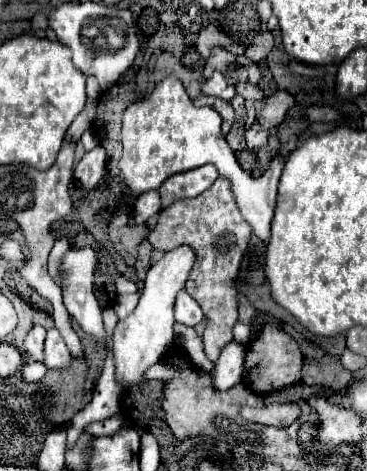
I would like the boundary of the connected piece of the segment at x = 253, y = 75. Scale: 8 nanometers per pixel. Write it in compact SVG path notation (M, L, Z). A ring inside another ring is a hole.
M239 56L239 64L243 64L249 70L249 82L257 84L259 82L259 66L255 62L251 62L247 56Z

